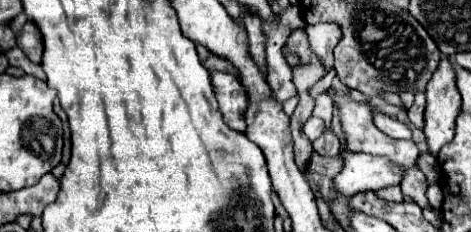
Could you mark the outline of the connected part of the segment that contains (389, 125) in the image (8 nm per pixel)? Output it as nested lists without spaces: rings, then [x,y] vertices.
[[[374,114],[374,122],[376,122],[376,126],[378,126],[384,134],[388,134],[388,136],[392,136],[392,138],[412,140],[412,130],[410,130],[404,122],[400,122],[400,120],[394,120],[394,118],[386,116],[386,114]]]

